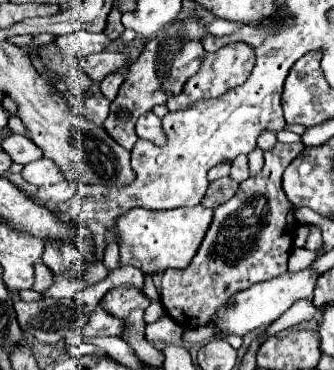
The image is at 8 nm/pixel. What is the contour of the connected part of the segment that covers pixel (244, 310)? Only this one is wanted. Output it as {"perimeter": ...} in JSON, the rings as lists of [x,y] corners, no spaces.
{"perimeter":[[[312,267],[298,271],[298,273],[282,273],[276,279],[264,281],[264,283],[256,283],[240,293],[236,293],[234,297],[230,297],[212,317],[212,325],[216,327],[218,337],[228,337],[228,335],[238,335],[244,337],[246,333],[258,329],[258,327],[268,327],[270,323],[274,323],[288,307],[292,307],[298,299],[312,299],[312,291],[316,287],[316,279],[318,275],[312,271]]]}

